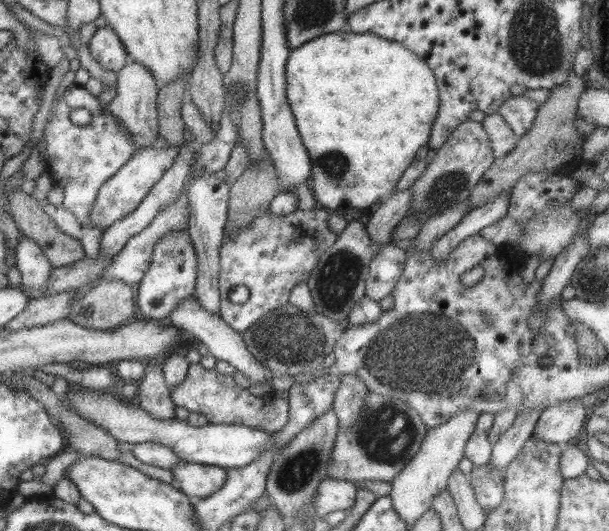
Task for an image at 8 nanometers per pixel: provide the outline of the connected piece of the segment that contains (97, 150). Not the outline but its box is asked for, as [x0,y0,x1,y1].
[43,83,135,227]

